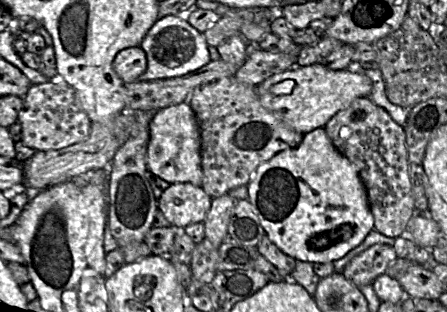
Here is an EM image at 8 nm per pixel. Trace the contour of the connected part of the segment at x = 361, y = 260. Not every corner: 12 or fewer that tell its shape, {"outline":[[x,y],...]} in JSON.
{"outline":[[375,244],[352,258],[342,274],[360,288],[396,259],[394,245]]}

